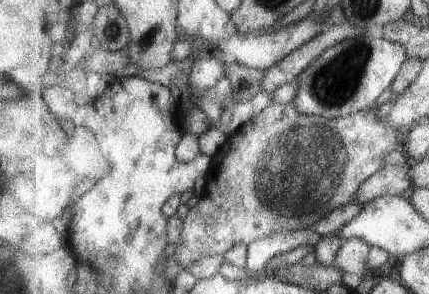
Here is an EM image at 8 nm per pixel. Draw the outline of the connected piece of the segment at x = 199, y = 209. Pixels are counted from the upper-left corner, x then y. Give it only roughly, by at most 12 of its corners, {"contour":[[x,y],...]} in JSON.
{"contour":[[272,104],[183,220],[174,278],[309,230],[403,148],[377,108]]}

